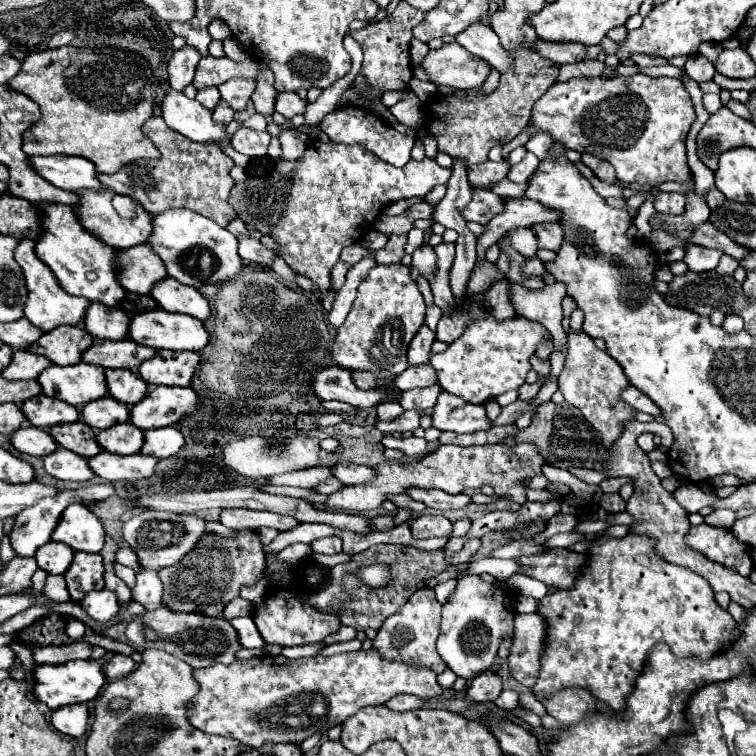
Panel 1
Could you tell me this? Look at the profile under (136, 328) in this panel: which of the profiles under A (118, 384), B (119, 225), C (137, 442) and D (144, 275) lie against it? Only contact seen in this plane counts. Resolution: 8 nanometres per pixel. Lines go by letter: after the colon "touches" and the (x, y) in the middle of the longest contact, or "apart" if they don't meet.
A: apart
B: apart
C: apart
D: apart

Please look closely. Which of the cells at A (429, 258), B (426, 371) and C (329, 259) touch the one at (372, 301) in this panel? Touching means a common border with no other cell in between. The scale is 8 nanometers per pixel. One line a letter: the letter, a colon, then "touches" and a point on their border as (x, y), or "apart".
A: touches (411, 275)
B: touches (402, 371)
C: apart

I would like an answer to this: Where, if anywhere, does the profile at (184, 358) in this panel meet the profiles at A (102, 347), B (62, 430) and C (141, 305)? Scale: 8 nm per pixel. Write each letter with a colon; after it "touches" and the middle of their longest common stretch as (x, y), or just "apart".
A: touches (146, 359)
B: apart
C: apart

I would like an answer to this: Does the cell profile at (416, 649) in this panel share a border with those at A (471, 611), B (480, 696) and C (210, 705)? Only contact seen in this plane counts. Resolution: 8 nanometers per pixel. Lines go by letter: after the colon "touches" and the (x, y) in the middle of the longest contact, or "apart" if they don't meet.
A: touches (438, 637)
B: apart
C: touches (404, 662)

